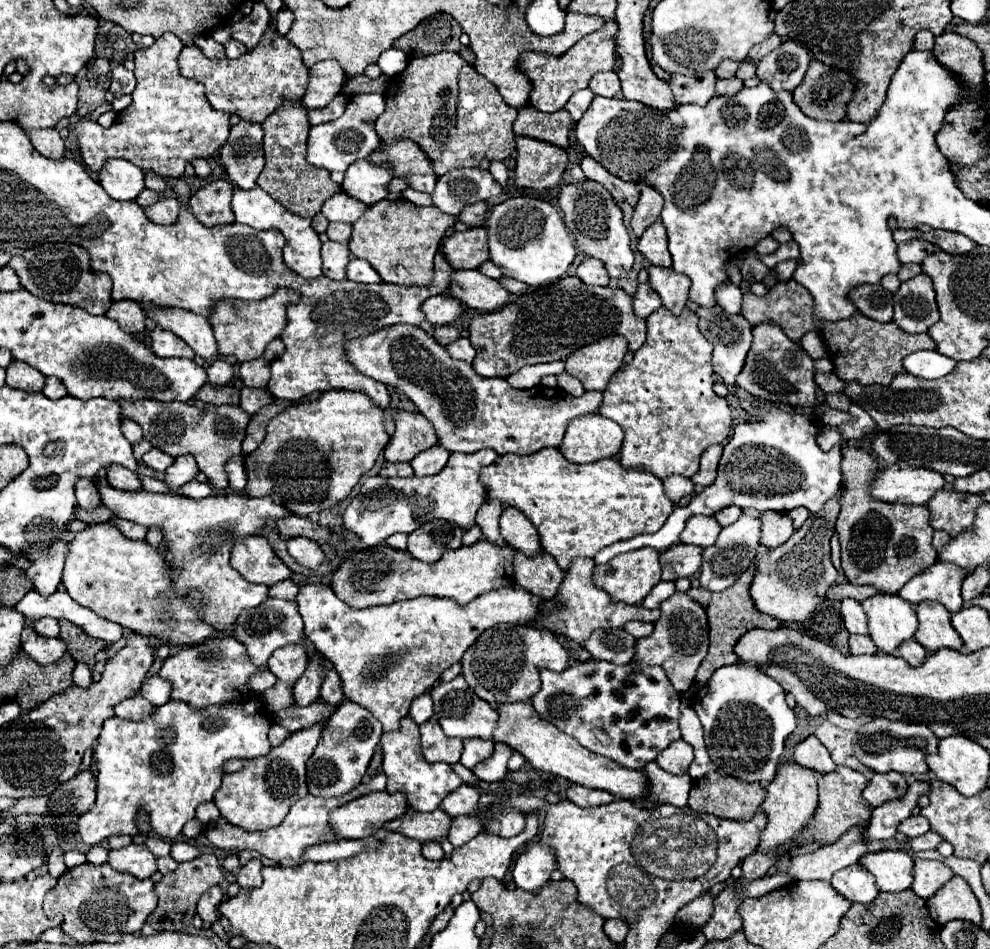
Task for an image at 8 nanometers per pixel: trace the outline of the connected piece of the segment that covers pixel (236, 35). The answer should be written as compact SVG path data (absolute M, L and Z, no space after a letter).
M254 4L248 18L242 18L242 20L230 24L230 32L232 32L234 40L240 40L248 48L248 52L252 52L258 46L258 42L264 36L268 26L270 26L268 8L264 4Z

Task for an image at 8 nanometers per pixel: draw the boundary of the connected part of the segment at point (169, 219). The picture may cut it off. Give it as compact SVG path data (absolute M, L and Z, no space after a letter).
M160 198L156 204L144 208L148 220L156 224L174 224L178 216L178 200L176 198Z

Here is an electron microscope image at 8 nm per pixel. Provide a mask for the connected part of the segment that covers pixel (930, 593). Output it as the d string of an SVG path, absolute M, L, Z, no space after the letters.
M936 562L932 564L932 568L928 568L928 572L922 572L920 576L914 576L908 584L904 584L898 596L914 606L924 600L934 600L944 604L948 612L954 614L964 604L960 596L960 584L964 582L964 578L966 574L960 572L960 568Z

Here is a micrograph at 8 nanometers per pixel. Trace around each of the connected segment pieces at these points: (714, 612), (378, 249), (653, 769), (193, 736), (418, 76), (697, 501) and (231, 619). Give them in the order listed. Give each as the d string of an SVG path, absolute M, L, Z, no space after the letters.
M748 568L748 572L744 572L736 584L732 588L726 588L724 592L704 592L704 588L690 588L688 596L698 602L704 604L706 616L708 616L708 626L710 626L710 648L706 658L702 660L698 674L696 674L696 682L700 686L704 686L708 682L708 678L714 674L716 668L720 666L728 666L728 664L736 664L738 656L734 654L734 644L738 642L738 638L742 634L746 634L752 628L766 628L766 630L776 630L780 626L780 622L768 614L762 614L754 608L754 602L748 594L748 586L752 582L754 576L754 568Z
M384 198L378 204L368 206L354 222L354 234L348 248L356 258L368 260L384 282L424 286L432 280L432 260L438 252L440 240L454 222L454 216L440 212L436 206L416 206L412 202Z
M656 762L648 764L644 772L650 780L650 794L648 794L650 802L672 804L680 808L688 804L688 792L692 788L692 778L688 774L682 774L682 776L668 774Z
M168 702L168 704L160 706L160 708L156 708L154 714L150 714L146 720L140 720L140 722L122 720L122 718L110 718L110 720L106 720L104 726L102 726L100 738L98 738L98 746L94 748L94 754L92 754L94 764L96 764L96 802L94 802L94 806L88 812L84 812L80 816L80 820L78 820L78 834L90 846L96 846L96 844L104 842L104 838L110 838L110 836L122 836L122 834L136 836L136 832L138 832L138 828L134 824L136 812L144 810L150 816L150 820L152 820L152 830L158 836L162 836L162 838L172 838L174 840L176 836L180 836L182 826L188 820L194 818L194 808L198 804L202 804L202 802L208 802L214 796L214 792L220 788L220 780L224 776L222 764L226 760L230 760L230 758L258 758L258 756L264 756L264 754L270 752L270 748L272 748L270 742L268 742L270 724L272 722L264 714L258 714L258 712L256 714L248 714L248 712L244 712L244 708L242 708L240 702L236 702L236 704L220 704L220 706L206 706L204 710L202 708L190 708L190 704L186 704L186 702Z
M454 52L410 60L404 72L390 78L384 96L386 110L376 120L378 136L386 142L400 136L418 142L432 160L436 176L452 168L478 166L482 158L504 160L516 148L512 134L516 108L508 106L496 86Z
M756 398L752 404L754 408L762 410L762 416L752 424L738 424L734 428L730 442L724 446L724 454L720 458L718 476L714 484L694 494L688 506L676 506L666 524L658 532L640 534L630 540L602 548L594 556L596 564L604 564L622 552L630 552L644 546L656 550L666 550L674 546L686 520L694 514L710 516L726 506L738 506L742 510L754 508L760 512L790 512L792 508L804 506L812 514L816 514L824 506L824 502L838 492L838 484L842 484L842 444L836 444L830 452L824 452L818 446L818 418L806 416L792 406L774 406L760 398Z
M100 470L92 480L98 488L98 494L100 494L104 506L110 508L114 512L114 516L132 520L136 524L144 524L148 528L162 526L162 532L164 532L164 538L166 538L166 558L176 568L174 588L180 594L186 594L186 592L192 594L196 600L208 600L206 604L200 604L200 616L208 624L212 624L218 630L226 630L236 622L236 616L242 610L254 608L268 598L268 586L258 586L258 584L252 584L252 582L244 580L232 566L228 566L228 558L230 558L232 542L236 538L258 534L262 520L276 520L276 518L288 516L286 508L280 508L278 504L274 504L268 498L248 498L248 496L240 496L240 494L208 496L208 498L202 498L202 500L192 500L192 498L184 498L184 496L180 498L178 494L154 494L154 492L146 492L146 490L126 492L126 490L112 488L106 482L106 470Z

